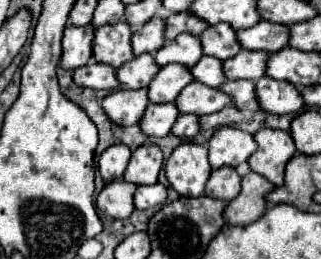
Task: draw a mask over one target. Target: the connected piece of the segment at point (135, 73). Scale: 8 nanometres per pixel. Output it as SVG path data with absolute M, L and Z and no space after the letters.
M145 53L145 55L137 55L137 57L133 57L133 61L121 65L117 69L117 79L121 81L121 85L125 85L129 89L141 89L151 83L151 79L157 75L157 71L159 71L159 67L157 67L153 55Z

